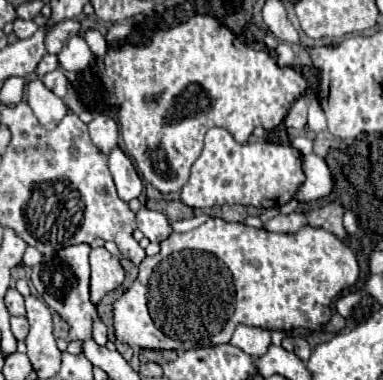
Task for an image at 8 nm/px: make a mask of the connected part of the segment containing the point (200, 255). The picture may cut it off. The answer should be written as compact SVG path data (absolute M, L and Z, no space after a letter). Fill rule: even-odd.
M209 218L205 224L201 224L199 228L191 230L191 232L183 232L177 234L173 232L169 238L165 238L161 242L161 250L155 256L147 256L141 264L139 264L139 274L135 278L135 282L131 284L131 288L113 302L113 326L115 326L115 336L119 342L129 344L131 348L147 348L147 350L191 350L191 348L199 348L199 346L219 346L219 344L227 344L233 336L233 330L239 324L245 326L261 326L267 330L281 330L281 332L291 332L293 328L307 328L307 330L321 330L321 324L325 324L331 318L331 308L333 302L339 298L339 294L347 288L351 288L359 278L359 266L357 266L357 258L351 252L351 248L347 244L343 244L337 236L333 236L331 232L325 232L321 228L311 228L311 226L303 226L299 232L295 234L275 234L275 232L267 232L263 228L251 228L247 224L233 224L233 222L225 222L223 218Z

